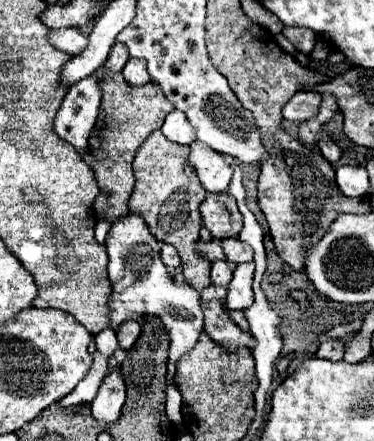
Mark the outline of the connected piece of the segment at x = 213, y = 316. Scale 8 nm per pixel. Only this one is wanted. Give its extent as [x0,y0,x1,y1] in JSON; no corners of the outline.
[201,286,253,350]

